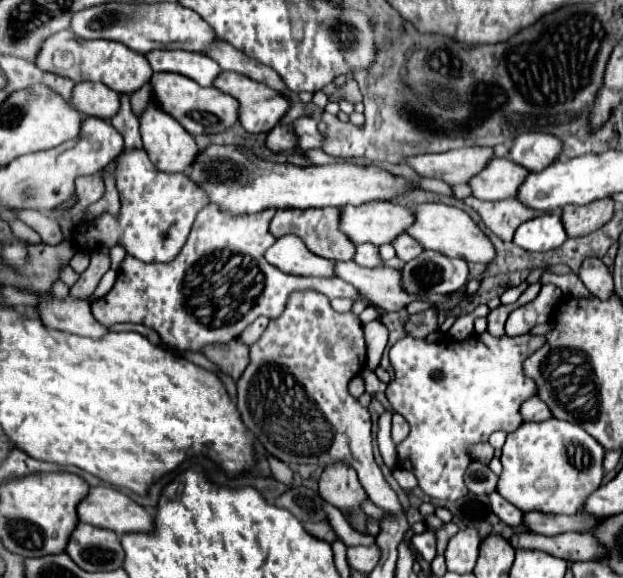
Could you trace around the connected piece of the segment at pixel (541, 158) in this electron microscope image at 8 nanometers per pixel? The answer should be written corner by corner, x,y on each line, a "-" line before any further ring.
529,132
515,138
509,158
531,172
539,172
553,164
559,158
561,150
563,144
559,142
559,138
543,132

